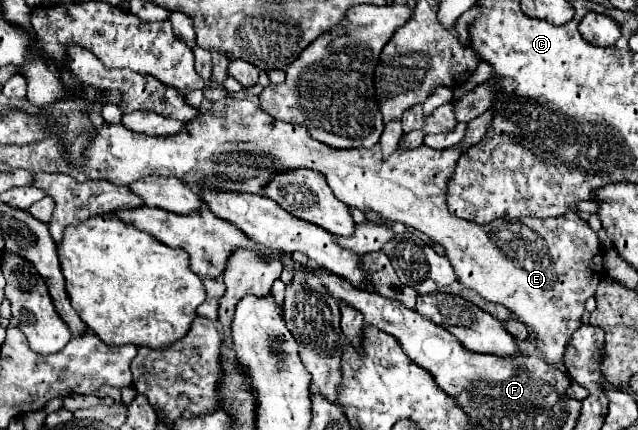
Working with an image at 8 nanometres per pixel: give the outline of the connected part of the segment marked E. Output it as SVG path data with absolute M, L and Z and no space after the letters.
M226 94L176 136L138 134L122 124L96 128L94 168L70 168L62 158L62 144L56 136L46 136L34 146L18 146L18 166L32 170L34 174L64 172L78 182L110 180L128 186L144 176L160 174L180 178L192 190L196 188L196 192L210 188L254 194L264 194L268 182L286 170L310 168L322 172L328 178L332 192L348 206L362 212L374 212L388 220L398 220L440 242L460 284L476 290L490 302L506 306L532 328L538 354L552 364L564 364L568 342L581 325L586 298L596 294L596 288L604 278L600 266L604 250L598 232L594 232L576 212L546 220L514 218L510 222L494 220L490 224L476 224L450 214L442 190L446 178L454 172L462 150L460 144L444 150L434 150L422 144L414 150L398 148L388 158L382 158L380 144L374 144L372 148L336 150L310 138L304 126L280 122L254 102Z

